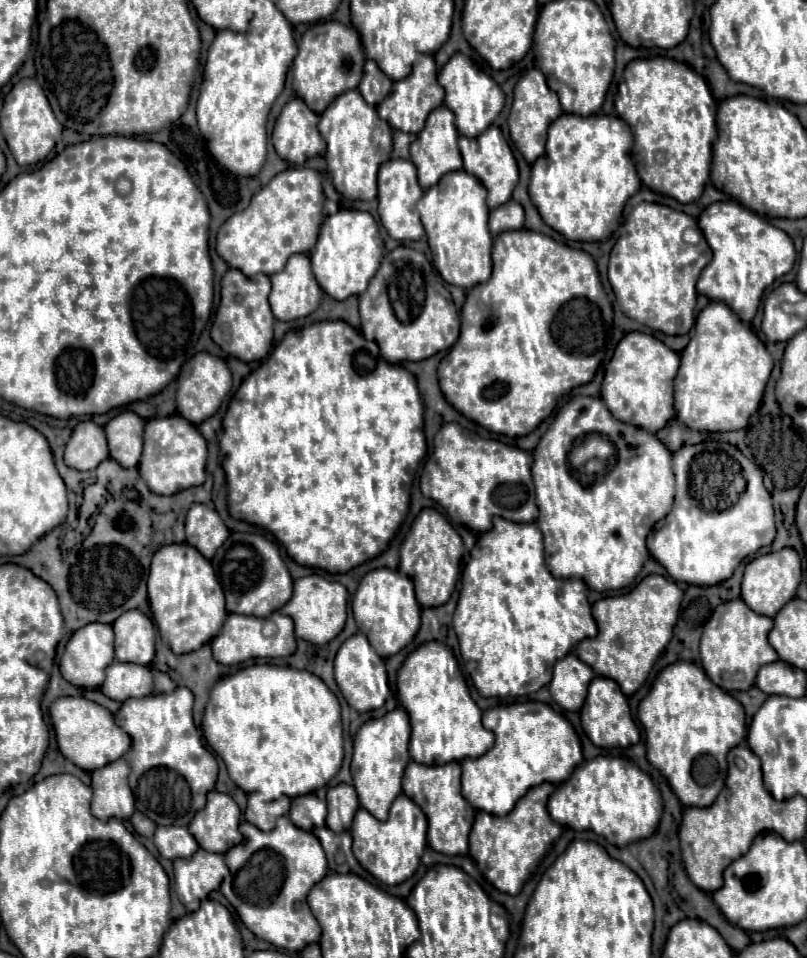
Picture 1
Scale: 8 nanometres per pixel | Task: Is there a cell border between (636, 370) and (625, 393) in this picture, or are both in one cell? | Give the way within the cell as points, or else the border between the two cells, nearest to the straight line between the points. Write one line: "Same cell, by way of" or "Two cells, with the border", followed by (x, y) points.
Same cell, by way of (621, 377)

